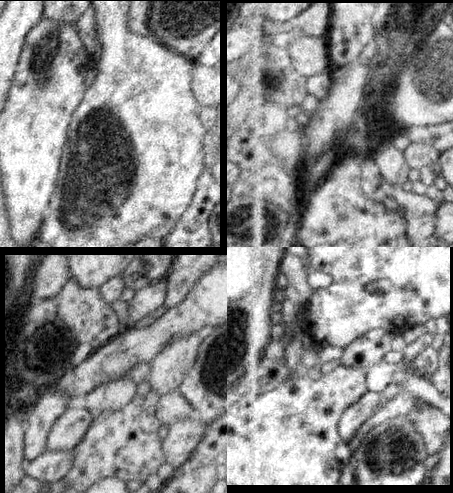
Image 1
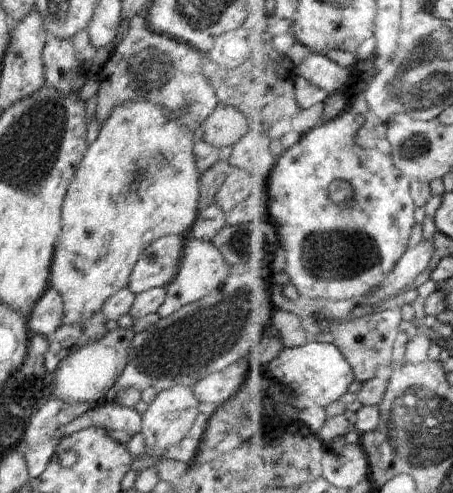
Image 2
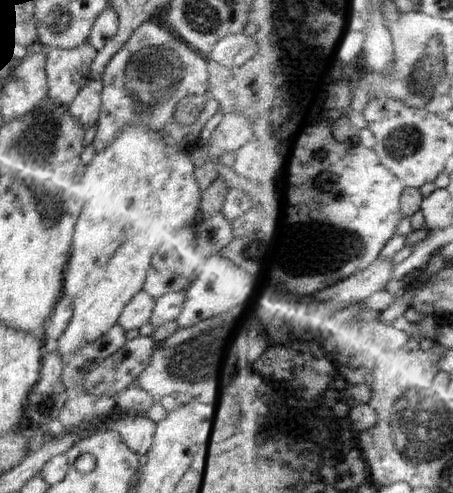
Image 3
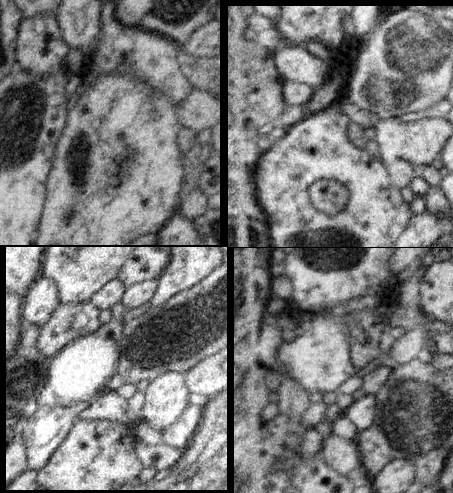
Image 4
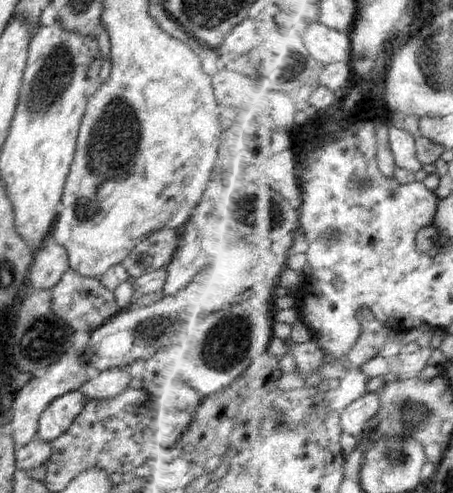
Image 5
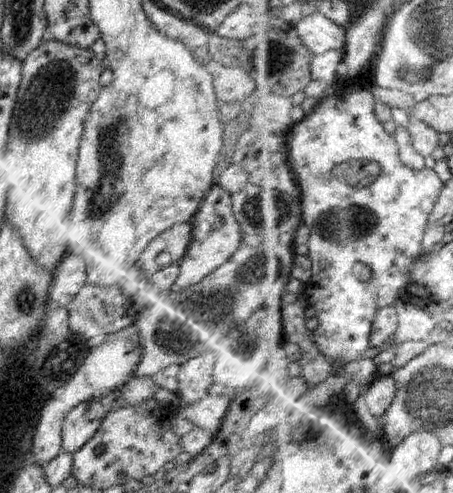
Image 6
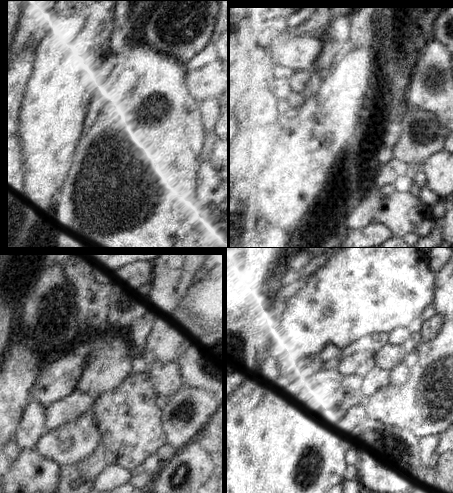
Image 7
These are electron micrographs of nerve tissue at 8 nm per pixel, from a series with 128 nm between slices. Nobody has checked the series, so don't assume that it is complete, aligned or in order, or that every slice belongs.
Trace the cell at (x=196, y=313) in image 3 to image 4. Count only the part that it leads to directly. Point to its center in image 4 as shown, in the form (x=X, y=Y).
(x=195, y=255)

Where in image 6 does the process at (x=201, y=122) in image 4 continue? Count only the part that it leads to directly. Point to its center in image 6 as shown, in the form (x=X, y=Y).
(x=232, y=85)

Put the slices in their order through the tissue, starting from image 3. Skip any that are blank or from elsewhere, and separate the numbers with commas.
3, 2, 4, 6, 5, 1, 7

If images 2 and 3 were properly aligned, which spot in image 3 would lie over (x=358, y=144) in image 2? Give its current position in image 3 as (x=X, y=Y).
(x=344, y=139)

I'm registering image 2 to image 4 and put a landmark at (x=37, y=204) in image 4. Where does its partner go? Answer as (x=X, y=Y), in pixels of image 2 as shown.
(x=60, y=206)

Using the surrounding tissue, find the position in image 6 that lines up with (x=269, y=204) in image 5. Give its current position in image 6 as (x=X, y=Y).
(x=274, y=196)

